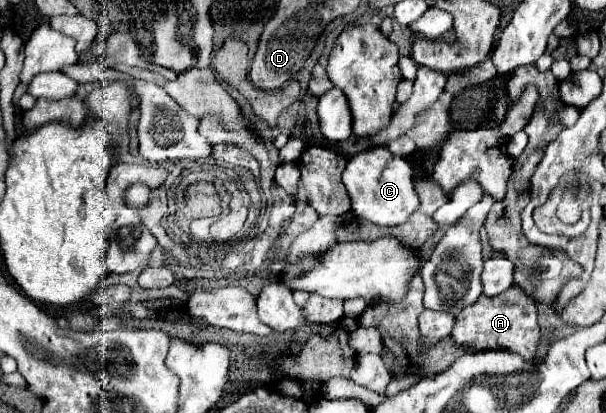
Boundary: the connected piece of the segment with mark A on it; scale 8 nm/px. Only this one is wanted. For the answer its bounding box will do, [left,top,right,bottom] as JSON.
[452,286,540,360]

